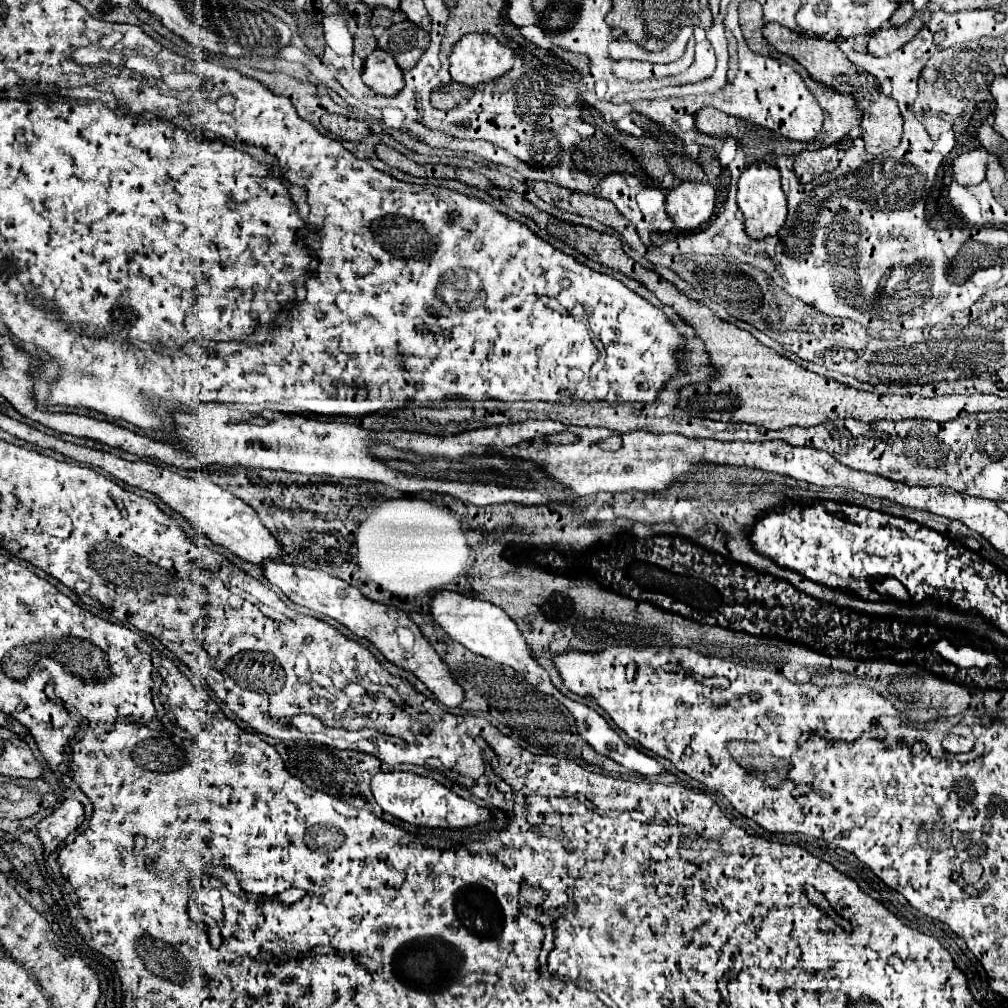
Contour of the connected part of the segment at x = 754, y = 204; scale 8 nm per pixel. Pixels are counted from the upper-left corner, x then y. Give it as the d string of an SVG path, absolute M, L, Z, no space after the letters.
M756 160L752 162L740 176L738 180L738 206L744 214L744 224L746 224L746 234L750 238L766 238L766 236L774 236L782 222L786 220L786 212L788 212L788 204L786 204L786 196L782 192L780 186L780 172L776 166L764 162L764 160Z

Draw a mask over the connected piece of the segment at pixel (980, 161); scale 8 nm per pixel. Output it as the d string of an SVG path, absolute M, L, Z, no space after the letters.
M976 148L970 152L960 154L954 164L954 180L966 186L972 184L980 184L986 178L986 166L988 166L988 152L984 152L984 148Z

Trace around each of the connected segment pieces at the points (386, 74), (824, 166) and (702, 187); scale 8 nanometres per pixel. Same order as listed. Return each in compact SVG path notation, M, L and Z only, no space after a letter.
M376 48L366 60L362 70L362 80L382 96L394 96L404 88L402 70L398 68L396 60L384 52L382 48Z
M826 146L820 150L804 150L796 154L794 172L802 182L810 182L824 172L830 172L838 166L838 148Z
M684 180L666 196L666 212L682 232L706 224L714 212L716 190L708 182Z

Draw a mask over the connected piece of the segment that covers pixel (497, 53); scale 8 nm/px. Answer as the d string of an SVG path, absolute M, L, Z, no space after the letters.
M466 34L452 48L450 74L454 82L476 86L504 76L514 58L514 50L492 34Z

